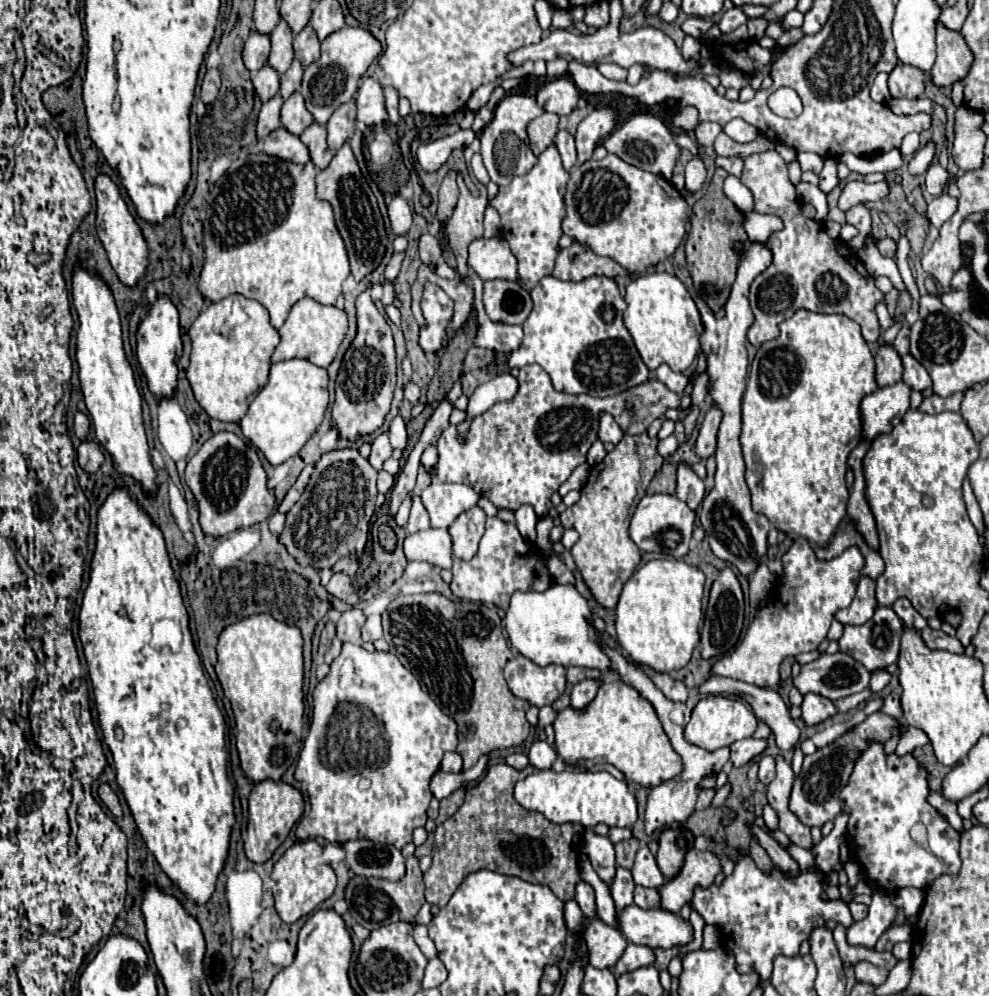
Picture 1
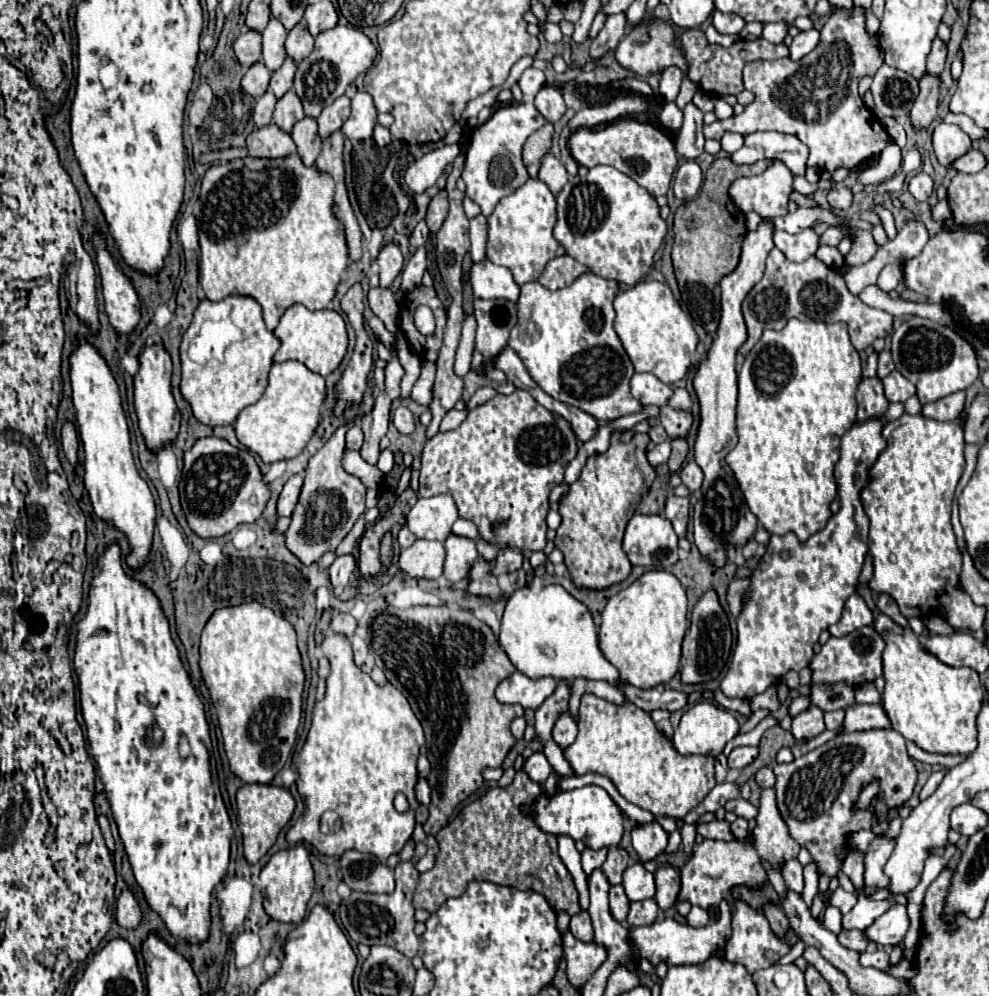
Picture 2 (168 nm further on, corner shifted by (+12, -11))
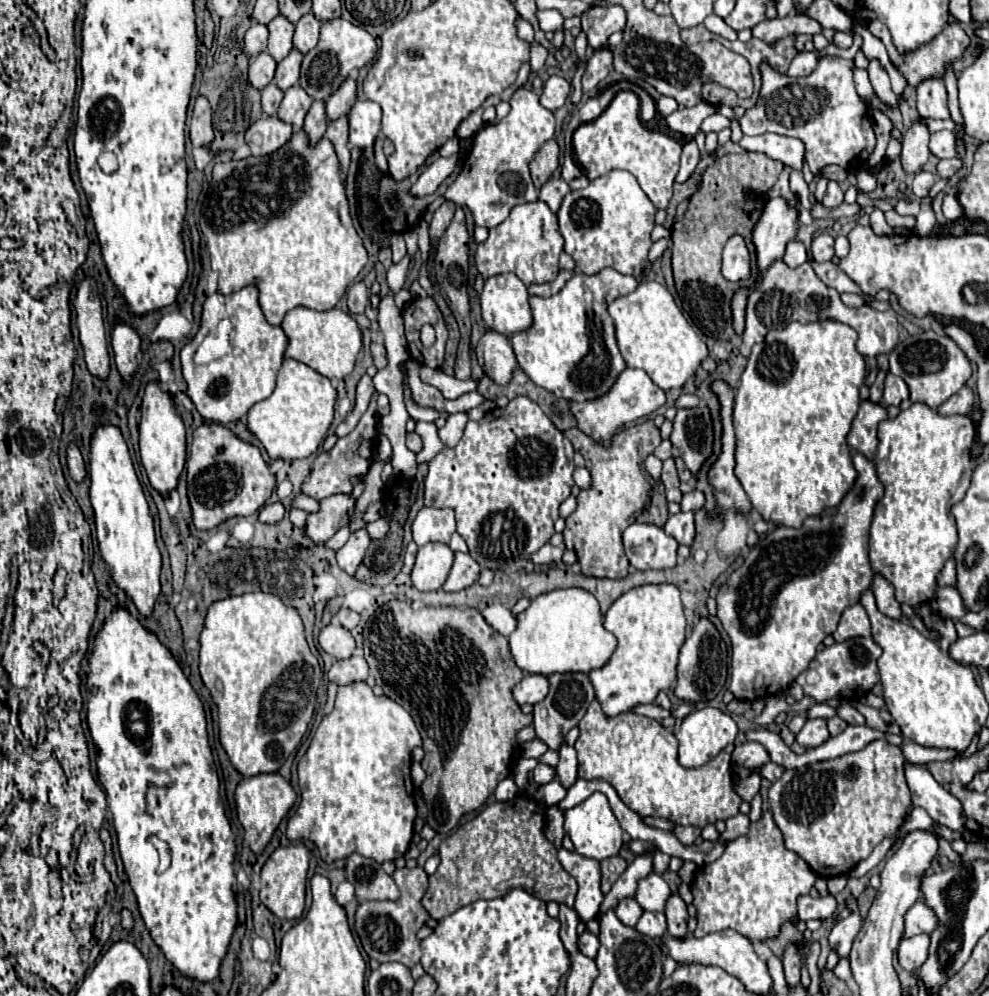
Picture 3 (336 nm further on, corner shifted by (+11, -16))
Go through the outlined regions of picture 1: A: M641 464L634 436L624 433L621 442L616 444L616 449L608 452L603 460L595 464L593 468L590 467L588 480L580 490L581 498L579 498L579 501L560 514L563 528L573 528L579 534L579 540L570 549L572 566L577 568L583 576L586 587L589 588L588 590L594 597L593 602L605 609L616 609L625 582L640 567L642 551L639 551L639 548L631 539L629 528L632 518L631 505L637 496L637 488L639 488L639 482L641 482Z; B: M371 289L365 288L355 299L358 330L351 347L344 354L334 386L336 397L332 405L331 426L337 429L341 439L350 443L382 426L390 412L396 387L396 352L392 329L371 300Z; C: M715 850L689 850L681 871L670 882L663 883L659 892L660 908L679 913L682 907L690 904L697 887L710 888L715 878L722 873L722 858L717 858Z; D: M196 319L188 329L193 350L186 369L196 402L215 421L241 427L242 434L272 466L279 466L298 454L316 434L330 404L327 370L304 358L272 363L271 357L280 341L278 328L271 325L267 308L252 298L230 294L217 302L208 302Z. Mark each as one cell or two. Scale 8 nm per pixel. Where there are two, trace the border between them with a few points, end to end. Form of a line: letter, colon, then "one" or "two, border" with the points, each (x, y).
A: one
B: one
C: one
D: two, border (272, 363), (266, 383), (254, 396), (244, 416), (237, 424)

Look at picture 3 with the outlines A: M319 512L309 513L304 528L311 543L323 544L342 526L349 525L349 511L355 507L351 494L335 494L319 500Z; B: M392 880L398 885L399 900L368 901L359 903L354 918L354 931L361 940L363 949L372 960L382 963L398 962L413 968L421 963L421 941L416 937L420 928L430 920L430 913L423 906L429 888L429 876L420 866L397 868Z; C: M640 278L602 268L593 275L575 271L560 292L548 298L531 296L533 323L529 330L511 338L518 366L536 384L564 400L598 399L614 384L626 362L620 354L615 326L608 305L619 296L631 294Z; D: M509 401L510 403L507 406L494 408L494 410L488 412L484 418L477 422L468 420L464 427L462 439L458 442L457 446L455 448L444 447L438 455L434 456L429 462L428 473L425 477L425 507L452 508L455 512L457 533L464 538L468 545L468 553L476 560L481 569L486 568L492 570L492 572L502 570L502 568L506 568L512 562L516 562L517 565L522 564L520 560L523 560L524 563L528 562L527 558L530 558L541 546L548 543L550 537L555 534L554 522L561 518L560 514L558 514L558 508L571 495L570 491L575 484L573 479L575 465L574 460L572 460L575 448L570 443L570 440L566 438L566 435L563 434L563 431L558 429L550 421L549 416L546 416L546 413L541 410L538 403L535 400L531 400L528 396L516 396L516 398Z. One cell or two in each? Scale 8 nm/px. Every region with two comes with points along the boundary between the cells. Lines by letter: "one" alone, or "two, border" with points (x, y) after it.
A: one
B: one
C: one
D: one

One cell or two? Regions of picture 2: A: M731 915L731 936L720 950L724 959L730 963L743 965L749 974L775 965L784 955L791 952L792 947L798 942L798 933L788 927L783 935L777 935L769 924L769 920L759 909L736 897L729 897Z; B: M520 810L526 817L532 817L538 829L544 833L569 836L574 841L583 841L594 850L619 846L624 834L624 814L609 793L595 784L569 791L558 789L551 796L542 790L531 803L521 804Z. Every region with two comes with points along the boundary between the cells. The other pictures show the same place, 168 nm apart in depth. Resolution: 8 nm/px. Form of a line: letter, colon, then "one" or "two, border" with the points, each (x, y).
A: one
B: one

